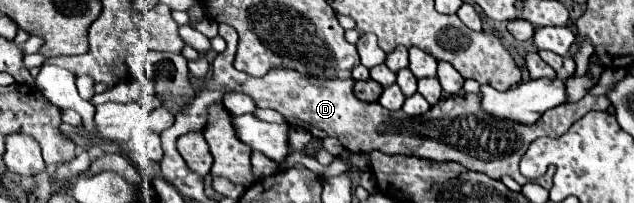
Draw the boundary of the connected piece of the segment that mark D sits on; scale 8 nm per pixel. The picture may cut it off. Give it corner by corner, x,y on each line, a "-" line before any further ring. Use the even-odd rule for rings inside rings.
219,24
219,36
227,42
227,48
213,60
213,78
205,82
205,88
209,90
245,92
255,100
257,108
273,108
281,112
289,126
301,126
313,132
315,138
335,136
349,152
355,154
385,150
385,154
411,154
435,162
453,160
469,170
489,174
495,180
507,174
517,184
529,182
519,172
519,160
533,140
541,136
559,138
583,114
591,110
607,110
611,106
607,96
587,94
575,104
561,104
543,112
539,122
531,126
519,126
515,122
503,122
491,118
489,114
483,114
483,110
479,110
479,94
457,94
439,100
423,116
407,116
403,110
391,112
379,106
379,102
361,102
353,94
353,80
321,80
283,68
271,70
267,72
267,76
261,78
239,72
233,66
237,50
235,28
231,28
229,24

